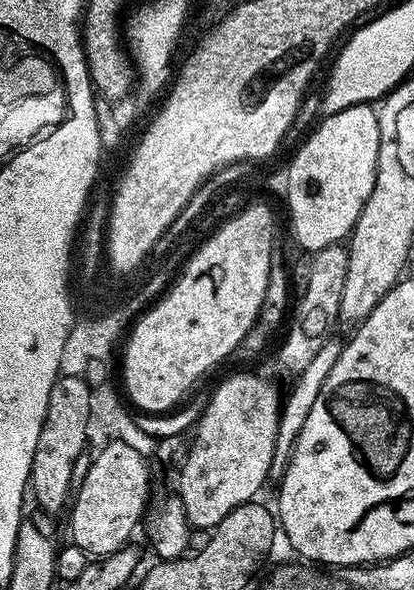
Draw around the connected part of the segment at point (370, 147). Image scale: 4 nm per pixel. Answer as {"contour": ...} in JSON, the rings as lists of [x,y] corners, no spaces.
{"contour":[[[370,103],[348,107],[339,113],[323,116],[323,121],[314,129],[314,134],[298,149],[298,154],[291,159],[286,169],[288,175],[288,191],[284,204],[290,208],[290,229],[302,249],[317,251],[345,242],[354,232],[354,225],[360,219],[360,211],[364,211],[364,203],[368,203],[368,195],[372,195],[372,187],[376,183],[376,167],[380,151],[380,127],[375,106]]]}

